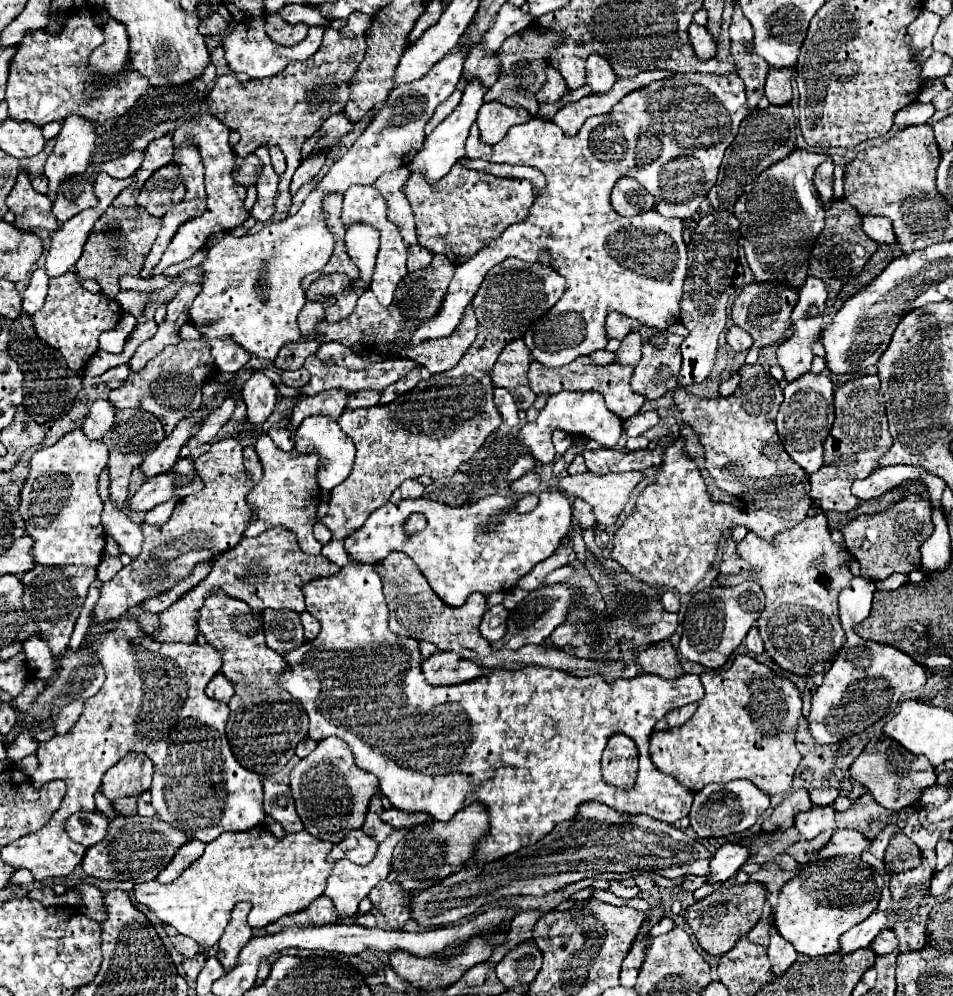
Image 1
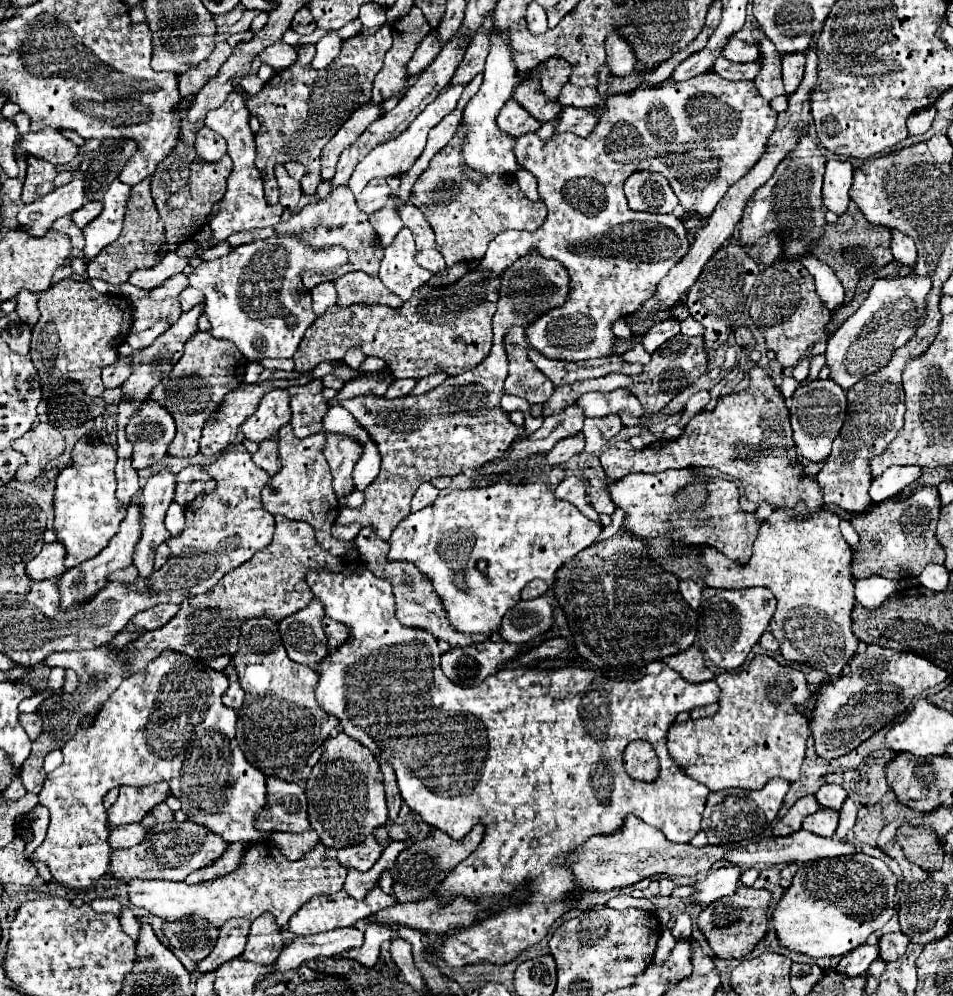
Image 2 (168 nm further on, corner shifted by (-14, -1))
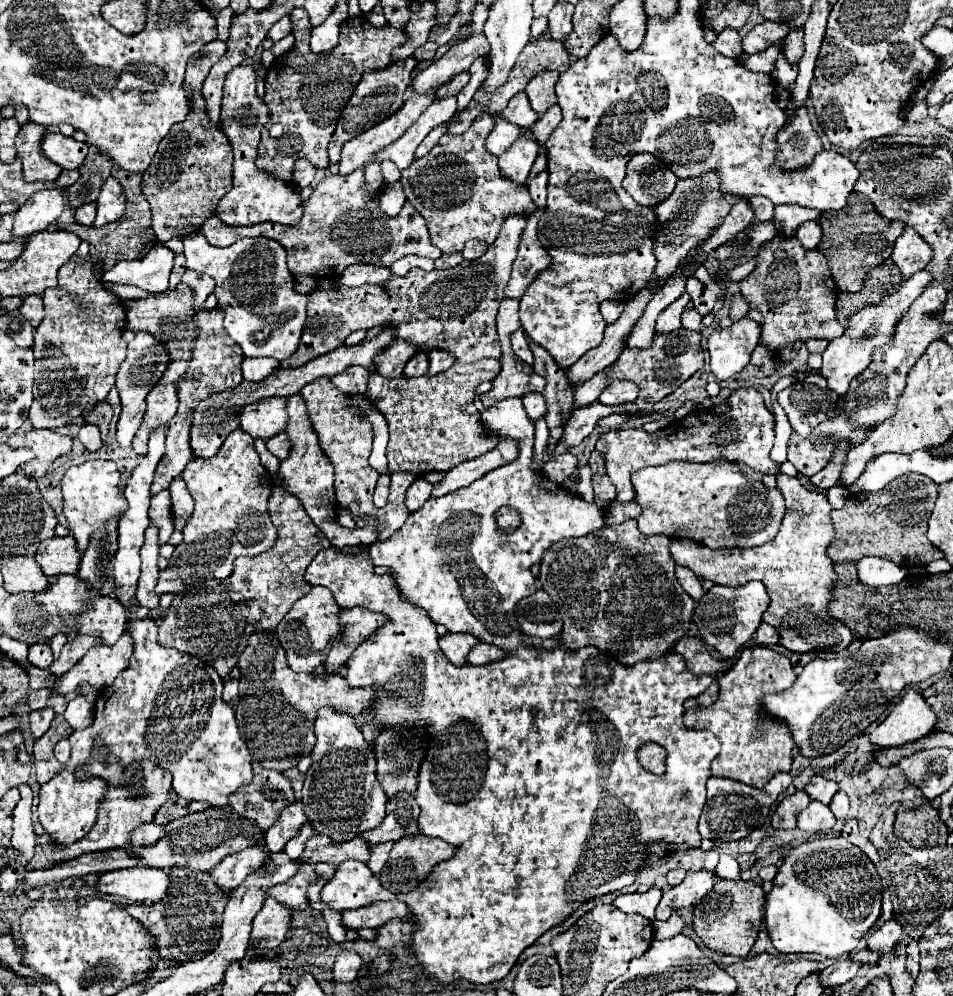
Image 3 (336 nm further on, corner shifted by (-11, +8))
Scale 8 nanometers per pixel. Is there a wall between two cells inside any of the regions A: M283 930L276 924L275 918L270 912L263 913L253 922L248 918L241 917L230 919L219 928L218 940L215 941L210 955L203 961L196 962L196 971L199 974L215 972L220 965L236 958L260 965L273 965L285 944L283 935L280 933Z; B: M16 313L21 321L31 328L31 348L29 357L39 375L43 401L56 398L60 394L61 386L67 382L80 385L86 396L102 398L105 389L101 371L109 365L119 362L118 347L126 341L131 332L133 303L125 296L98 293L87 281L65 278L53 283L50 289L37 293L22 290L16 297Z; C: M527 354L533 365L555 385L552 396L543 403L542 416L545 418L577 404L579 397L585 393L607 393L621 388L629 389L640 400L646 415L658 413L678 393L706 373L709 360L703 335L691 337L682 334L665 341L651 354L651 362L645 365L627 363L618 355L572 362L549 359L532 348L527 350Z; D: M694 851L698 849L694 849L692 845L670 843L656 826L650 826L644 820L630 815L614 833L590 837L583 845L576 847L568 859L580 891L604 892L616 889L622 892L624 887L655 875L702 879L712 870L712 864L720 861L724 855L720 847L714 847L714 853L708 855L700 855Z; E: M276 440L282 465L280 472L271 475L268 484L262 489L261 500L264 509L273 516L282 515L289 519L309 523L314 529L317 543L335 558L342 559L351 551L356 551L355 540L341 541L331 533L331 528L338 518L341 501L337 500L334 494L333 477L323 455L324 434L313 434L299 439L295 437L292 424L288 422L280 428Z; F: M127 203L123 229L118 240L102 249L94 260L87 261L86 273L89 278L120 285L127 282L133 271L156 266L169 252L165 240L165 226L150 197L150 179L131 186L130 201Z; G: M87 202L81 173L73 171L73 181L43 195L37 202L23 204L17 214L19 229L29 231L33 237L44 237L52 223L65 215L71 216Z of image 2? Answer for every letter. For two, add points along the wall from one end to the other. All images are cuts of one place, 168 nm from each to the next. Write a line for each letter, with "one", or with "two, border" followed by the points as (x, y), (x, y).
A: two, border (252, 922), (246, 938), (246, 944), (240, 955), (241, 957)
B: two, border (39, 294), (37, 306), (40, 315), (32, 328)
C: two, border (644, 365), (635, 376), (610, 372), (555, 387)
D: one
E: one
F: one
G: one

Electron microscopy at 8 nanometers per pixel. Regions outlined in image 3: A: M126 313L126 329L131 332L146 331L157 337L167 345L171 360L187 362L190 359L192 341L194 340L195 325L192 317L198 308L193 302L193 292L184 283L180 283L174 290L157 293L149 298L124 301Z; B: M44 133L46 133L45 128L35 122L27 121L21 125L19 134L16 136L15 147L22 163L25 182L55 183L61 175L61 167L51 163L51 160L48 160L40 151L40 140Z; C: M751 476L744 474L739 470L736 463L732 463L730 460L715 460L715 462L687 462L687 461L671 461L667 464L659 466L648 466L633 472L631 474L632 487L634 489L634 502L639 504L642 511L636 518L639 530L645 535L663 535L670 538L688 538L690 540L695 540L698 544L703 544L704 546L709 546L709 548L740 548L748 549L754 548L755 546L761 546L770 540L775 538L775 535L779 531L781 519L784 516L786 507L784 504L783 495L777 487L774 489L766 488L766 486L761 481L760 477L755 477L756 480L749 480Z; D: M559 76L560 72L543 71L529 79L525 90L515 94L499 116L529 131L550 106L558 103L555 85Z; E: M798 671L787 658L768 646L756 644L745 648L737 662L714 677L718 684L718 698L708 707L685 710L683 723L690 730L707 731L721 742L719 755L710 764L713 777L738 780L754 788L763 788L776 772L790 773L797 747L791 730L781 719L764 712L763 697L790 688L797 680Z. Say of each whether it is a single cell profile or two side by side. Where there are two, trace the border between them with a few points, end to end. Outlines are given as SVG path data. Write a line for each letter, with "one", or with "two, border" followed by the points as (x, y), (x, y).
A: one
B: one
C: one
D: two, border (524, 90), (530, 107), (540, 116)
E: one

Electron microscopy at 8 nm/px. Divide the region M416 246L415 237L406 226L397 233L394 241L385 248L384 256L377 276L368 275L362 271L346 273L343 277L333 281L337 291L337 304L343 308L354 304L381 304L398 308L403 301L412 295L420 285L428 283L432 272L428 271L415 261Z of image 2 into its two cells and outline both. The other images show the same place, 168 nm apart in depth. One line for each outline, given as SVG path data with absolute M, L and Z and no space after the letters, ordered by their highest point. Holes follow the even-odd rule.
M406 226L397 233L394 241L385 248L377 275L387 289L402 301L412 295L420 285L428 283L432 272L415 261L415 237Z
M362 271L346 273L333 281L337 291L337 304L343 308L354 304L381 304L398 308L402 299L382 284L378 276Z

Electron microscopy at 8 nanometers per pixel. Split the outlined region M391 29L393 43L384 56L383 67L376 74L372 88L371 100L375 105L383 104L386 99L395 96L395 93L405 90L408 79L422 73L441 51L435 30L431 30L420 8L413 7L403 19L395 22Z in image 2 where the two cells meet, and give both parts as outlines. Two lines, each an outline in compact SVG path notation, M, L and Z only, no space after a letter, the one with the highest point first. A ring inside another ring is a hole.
M413 7L412 10L407 12L406 16L400 21L395 22L391 26L393 43L384 56L383 67L380 69L372 88L372 102L375 105L383 104L386 99L395 96L395 93L405 90L406 83L409 77L406 72L406 65L411 61L416 48L420 46L423 39L425 39L431 31L428 21L420 8Z
M431 30L430 34L416 48L411 61L406 65L407 76L410 78L422 73L430 65L430 62L434 61L440 51L441 46L438 44L435 30Z

